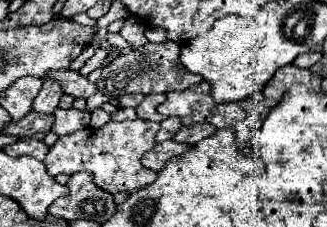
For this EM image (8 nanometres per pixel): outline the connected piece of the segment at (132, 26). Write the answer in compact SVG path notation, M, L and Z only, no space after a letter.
M129 16L129 18L125 20L125 26L121 28L119 34L129 42L131 48L141 48L143 44L149 42L149 40L145 38L145 24L139 22L139 18L135 18L135 16Z

